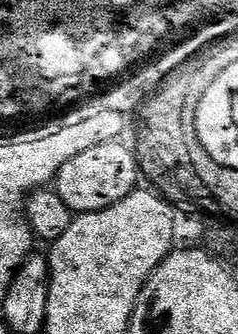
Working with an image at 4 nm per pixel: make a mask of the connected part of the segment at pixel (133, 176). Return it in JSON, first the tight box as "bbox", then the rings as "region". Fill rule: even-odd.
{"bbox":[56,141,140,215],"region":[[[125,141],[96,144],[80,156],[72,156],[64,168],[60,168],[56,179],[56,189],[60,200],[68,204],[75,215],[100,212],[128,196],[139,185],[140,171],[135,151],[125,146]]]}

